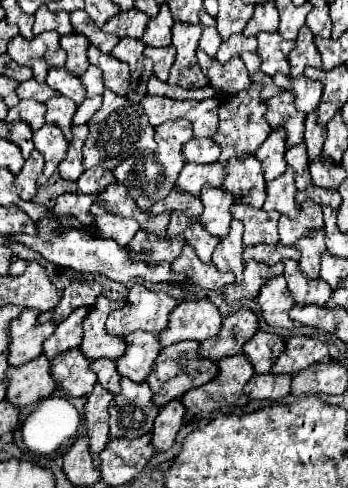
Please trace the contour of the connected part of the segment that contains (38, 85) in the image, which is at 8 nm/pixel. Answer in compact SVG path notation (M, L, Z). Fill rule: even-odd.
M26 80L22 84L18 84L16 88L18 98L34 98L38 102L46 102L52 96L58 96L58 92L54 92L52 88L48 88L44 82L36 82L36 80Z

